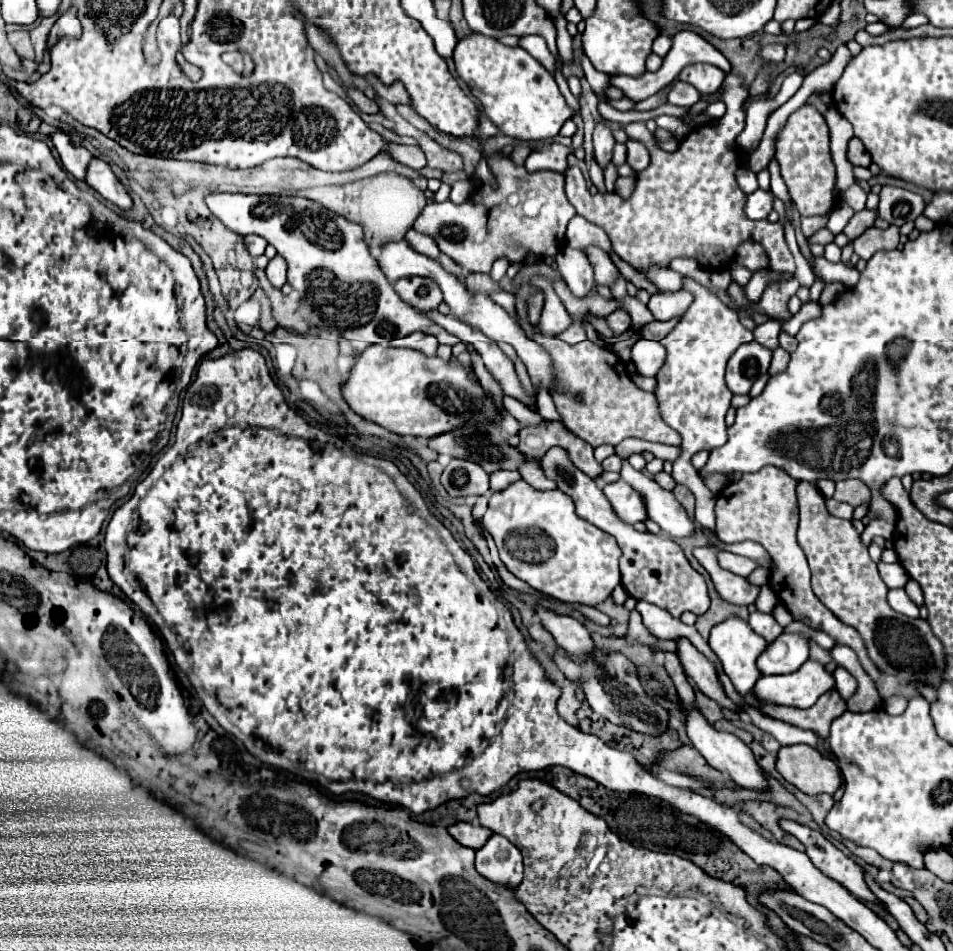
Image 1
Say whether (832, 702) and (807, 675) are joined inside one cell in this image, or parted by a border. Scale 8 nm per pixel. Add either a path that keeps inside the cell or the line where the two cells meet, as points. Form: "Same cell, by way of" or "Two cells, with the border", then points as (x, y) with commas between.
Two cells, with the border (753, 691), (758, 700), (772, 701), (772, 704), (777, 704), (778, 706), (799, 709), (811, 708), (820, 696), (835, 691)

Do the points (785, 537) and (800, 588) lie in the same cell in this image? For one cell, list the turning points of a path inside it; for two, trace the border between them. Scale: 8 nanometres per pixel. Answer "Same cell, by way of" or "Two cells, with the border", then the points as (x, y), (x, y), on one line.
Same cell, by way of (795, 573)

